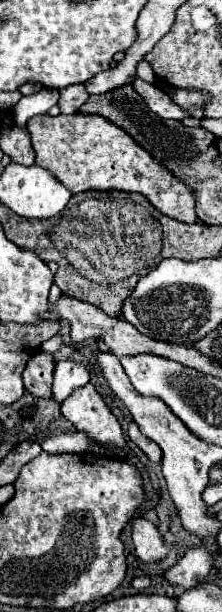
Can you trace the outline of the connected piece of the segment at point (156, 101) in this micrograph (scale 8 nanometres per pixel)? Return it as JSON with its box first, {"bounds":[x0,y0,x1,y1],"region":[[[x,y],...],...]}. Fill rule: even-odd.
{"bounds":[134,79,188,119],"region":[[[134,79],[134,89],[144,97],[146,105],[150,107],[152,113],[156,113],[162,119],[186,119],[188,113],[184,113],[184,109],[180,109],[180,105],[176,105],[160,87],[146,83],[142,79]]]}

